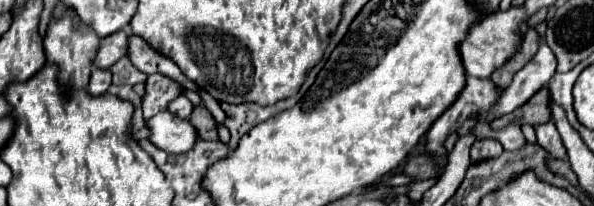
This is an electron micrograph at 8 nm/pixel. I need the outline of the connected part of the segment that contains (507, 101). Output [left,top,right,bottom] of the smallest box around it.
[487,21,557,122]

